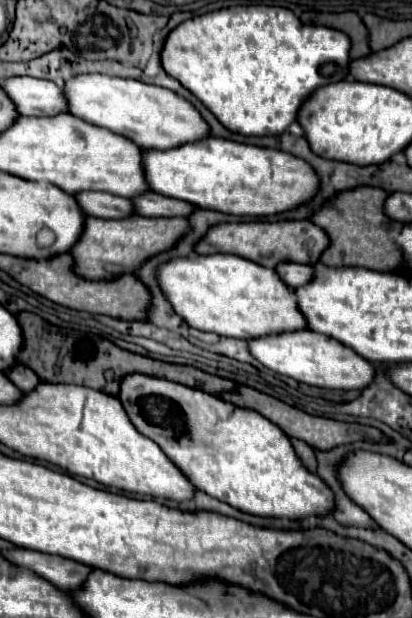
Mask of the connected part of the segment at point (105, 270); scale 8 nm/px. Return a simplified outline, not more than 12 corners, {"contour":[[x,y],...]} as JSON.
{"contour":[[86,217],[72,247],[80,277],[102,281],[172,249],[184,217]]}

